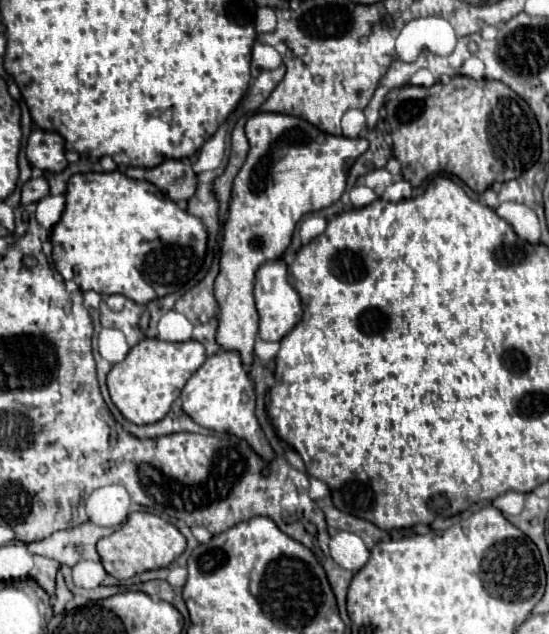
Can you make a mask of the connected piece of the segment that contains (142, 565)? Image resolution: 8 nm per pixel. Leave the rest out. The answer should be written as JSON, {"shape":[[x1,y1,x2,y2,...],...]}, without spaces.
{"shape":[[147,511,131,513,127,517,125,525,121,525,115,533,99,539,99,543,97,543,97,553,101,555,101,565,115,579,129,579,143,571,167,567,183,551,185,551,185,537,181,535,181,531,173,523,163,521,161,517,151,515]]}

